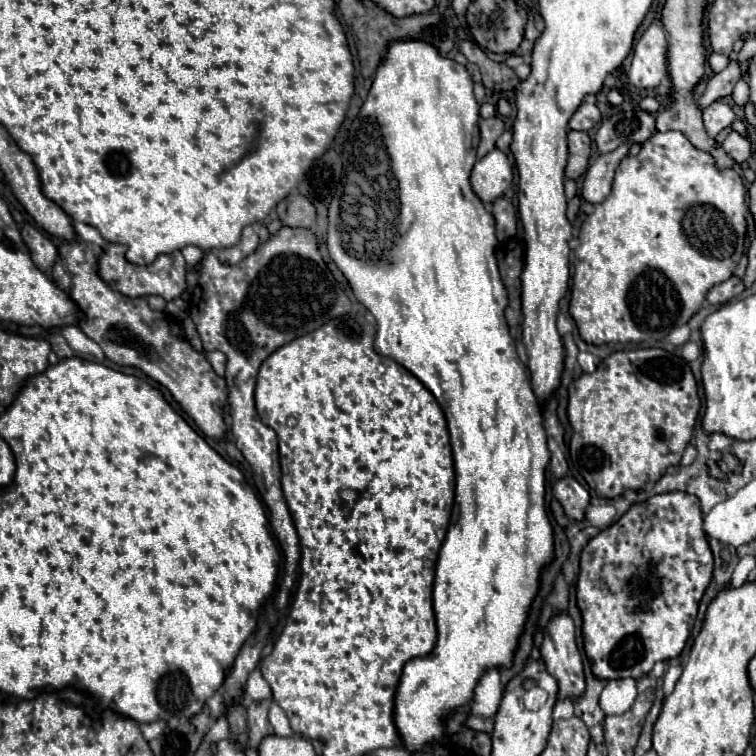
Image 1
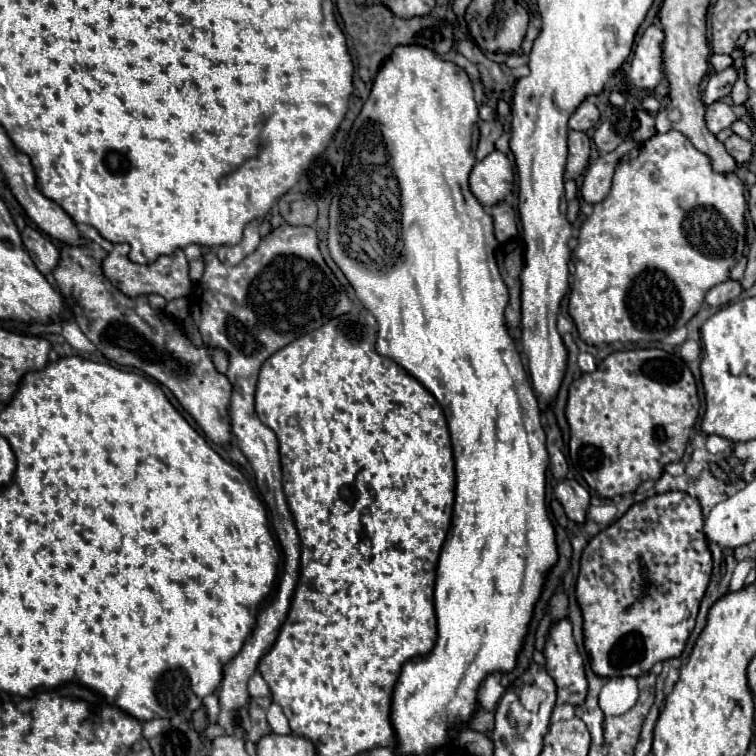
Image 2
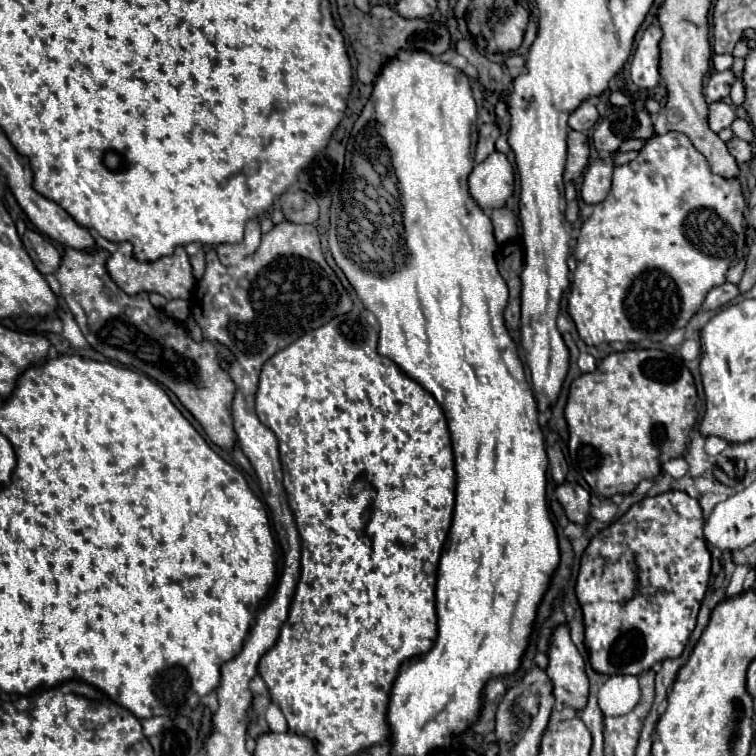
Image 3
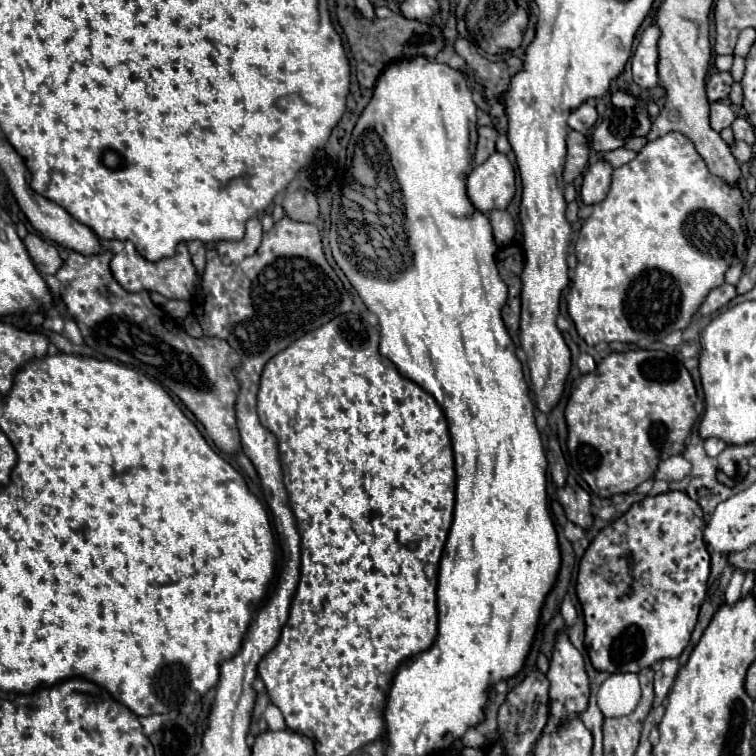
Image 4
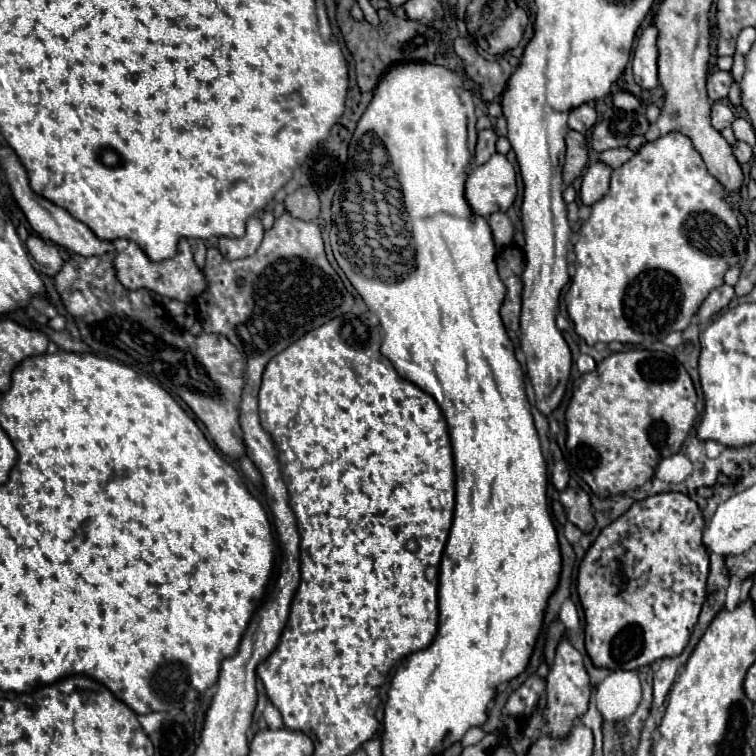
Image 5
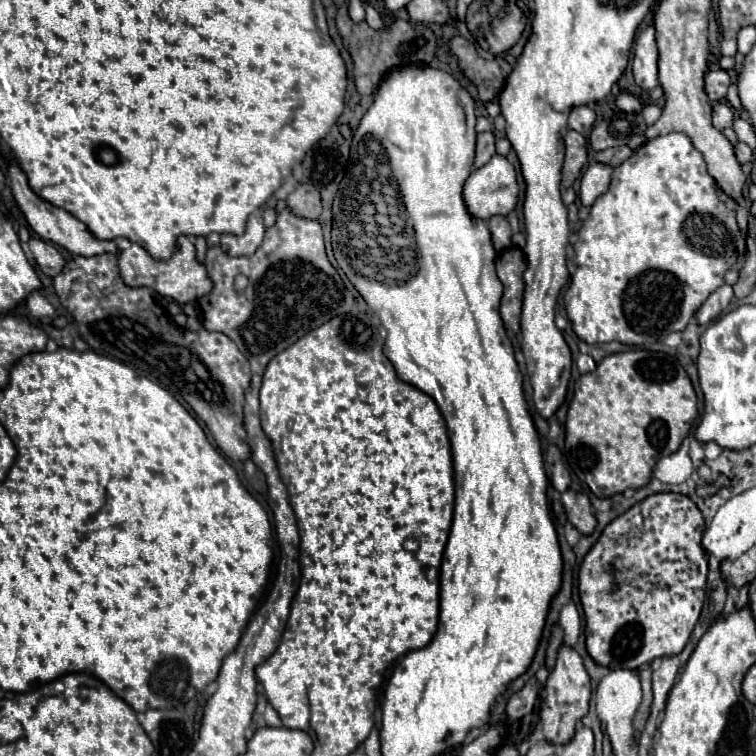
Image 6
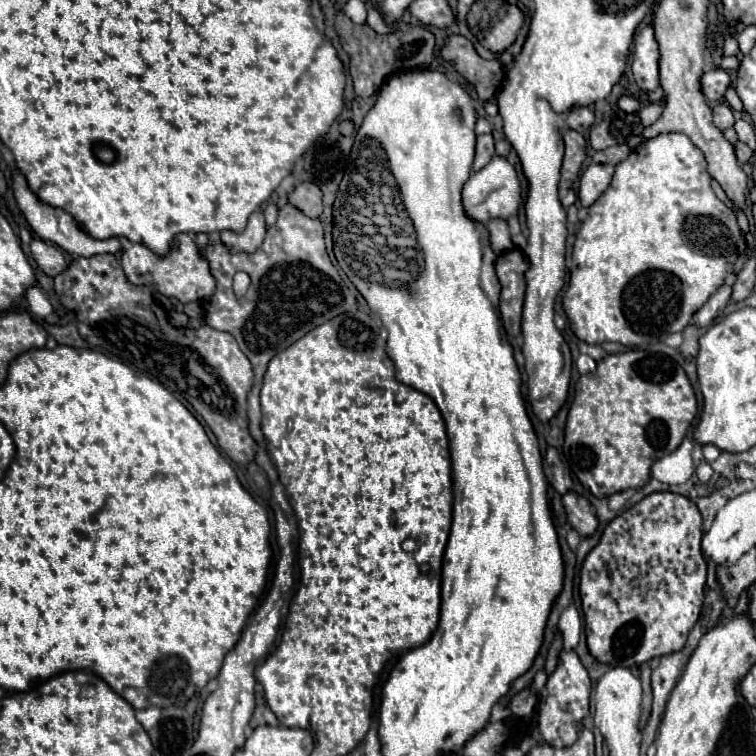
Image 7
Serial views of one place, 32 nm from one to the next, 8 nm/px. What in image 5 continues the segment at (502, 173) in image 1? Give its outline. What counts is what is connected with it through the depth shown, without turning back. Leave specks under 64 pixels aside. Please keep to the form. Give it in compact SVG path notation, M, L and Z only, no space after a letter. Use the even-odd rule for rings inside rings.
M494 154L486 164L472 170L466 180L466 198L480 216L506 212L516 198L516 172L504 154Z

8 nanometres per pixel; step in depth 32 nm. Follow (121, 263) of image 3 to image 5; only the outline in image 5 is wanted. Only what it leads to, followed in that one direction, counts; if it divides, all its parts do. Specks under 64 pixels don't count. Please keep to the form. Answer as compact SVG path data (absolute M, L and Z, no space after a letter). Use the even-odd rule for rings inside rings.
M180 240L178 252L176 252L174 258L160 260L160 262L148 260L148 256L144 256L144 252L136 244L130 242L126 250L116 254L114 270L116 270L116 278L128 290L146 288L146 290L158 292L158 294L162 294L166 298L176 298L180 302L188 302L194 296L198 296L200 292L204 292L204 274L202 274L202 270L198 270L198 266L192 260L192 250L190 250L188 240Z

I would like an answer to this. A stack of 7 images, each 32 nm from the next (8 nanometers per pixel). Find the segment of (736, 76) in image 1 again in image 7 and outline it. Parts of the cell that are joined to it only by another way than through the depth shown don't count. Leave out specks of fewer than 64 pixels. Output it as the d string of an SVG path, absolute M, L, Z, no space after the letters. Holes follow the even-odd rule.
M714 68L710 72L704 72L702 76L702 92L712 102L722 100L728 86L730 86L730 76L722 68Z

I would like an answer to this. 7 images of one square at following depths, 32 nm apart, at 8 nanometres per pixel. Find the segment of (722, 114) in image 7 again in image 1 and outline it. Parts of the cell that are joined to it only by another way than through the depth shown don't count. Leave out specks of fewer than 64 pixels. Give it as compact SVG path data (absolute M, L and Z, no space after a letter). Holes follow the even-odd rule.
M720 100L712 102L708 108L704 108L702 118L704 118L704 128L706 128L706 132L708 132L710 138L716 138L716 134L722 128L730 126L736 120L732 108L726 102L720 102Z

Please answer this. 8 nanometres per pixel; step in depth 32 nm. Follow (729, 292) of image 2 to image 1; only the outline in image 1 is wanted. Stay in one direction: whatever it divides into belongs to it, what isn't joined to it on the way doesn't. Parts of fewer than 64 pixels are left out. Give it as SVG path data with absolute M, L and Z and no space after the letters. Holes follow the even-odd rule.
M732 276L732 278L728 278L726 282L714 286L714 288L708 292L706 300L708 300L710 304L714 304L714 306L722 306L722 304L728 302L730 298L738 296L742 290L744 290L744 282L742 282L742 278Z

